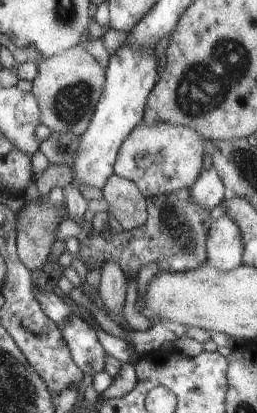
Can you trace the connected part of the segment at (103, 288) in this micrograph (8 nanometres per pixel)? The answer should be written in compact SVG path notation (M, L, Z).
M107 262L101 267L98 293L107 312L121 314L127 291L127 277L117 262Z

